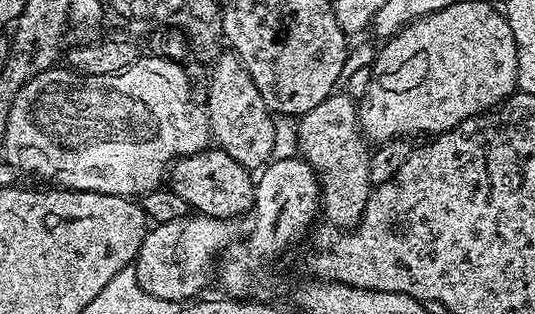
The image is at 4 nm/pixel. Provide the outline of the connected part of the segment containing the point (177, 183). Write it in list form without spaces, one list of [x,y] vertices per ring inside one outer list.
[[[218,149],[186,155],[184,159],[175,160],[169,168],[170,190],[175,191],[192,212],[214,219],[238,220],[239,215],[246,211],[248,214],[255,205],[255,181],[256,176],[248,167]]]

